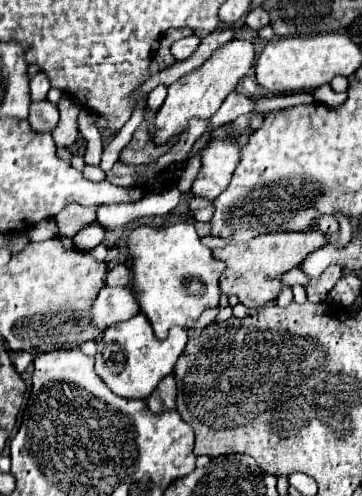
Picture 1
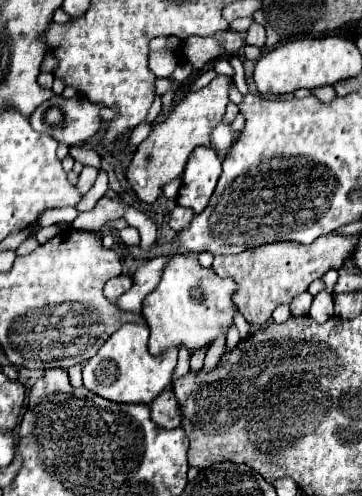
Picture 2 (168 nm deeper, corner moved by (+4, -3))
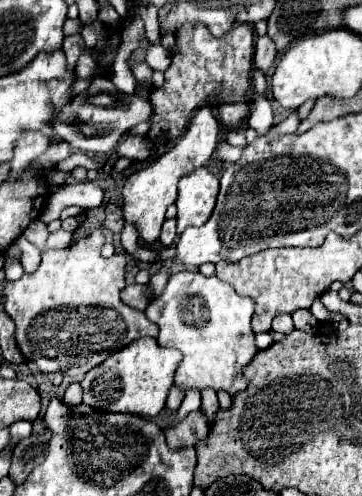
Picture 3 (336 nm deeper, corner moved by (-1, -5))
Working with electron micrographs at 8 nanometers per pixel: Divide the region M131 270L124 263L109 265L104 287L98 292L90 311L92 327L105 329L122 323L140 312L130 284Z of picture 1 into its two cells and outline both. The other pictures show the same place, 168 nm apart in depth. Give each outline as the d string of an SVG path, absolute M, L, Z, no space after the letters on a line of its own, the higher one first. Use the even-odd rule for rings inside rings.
M124 263L109 265L105 276L105 285L108 287L127 287L132 282L131 270Z
M131 286L104 287L98 292L90 311L92 327L104 332L105 329L122 323L140 312Z

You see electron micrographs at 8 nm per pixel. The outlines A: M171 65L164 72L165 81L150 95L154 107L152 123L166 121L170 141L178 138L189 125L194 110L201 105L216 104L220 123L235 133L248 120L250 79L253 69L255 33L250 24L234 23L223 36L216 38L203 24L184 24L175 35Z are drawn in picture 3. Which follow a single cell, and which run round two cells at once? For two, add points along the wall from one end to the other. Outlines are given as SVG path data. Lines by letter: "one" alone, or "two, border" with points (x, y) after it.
A: one

